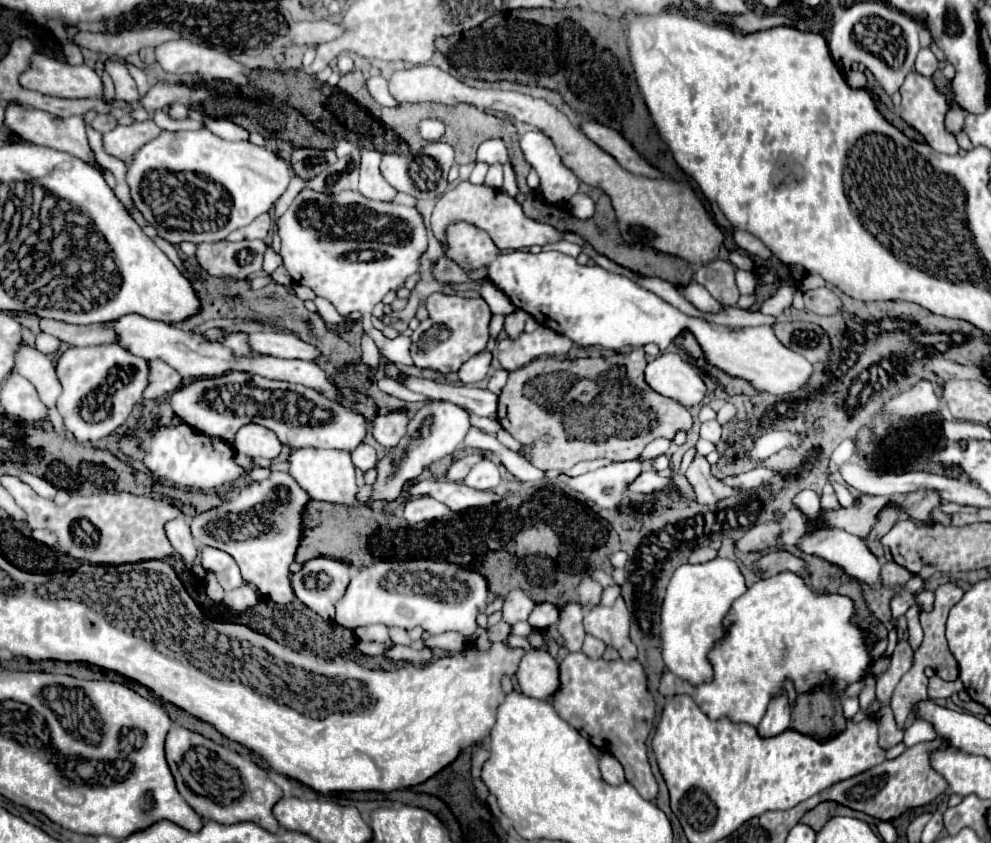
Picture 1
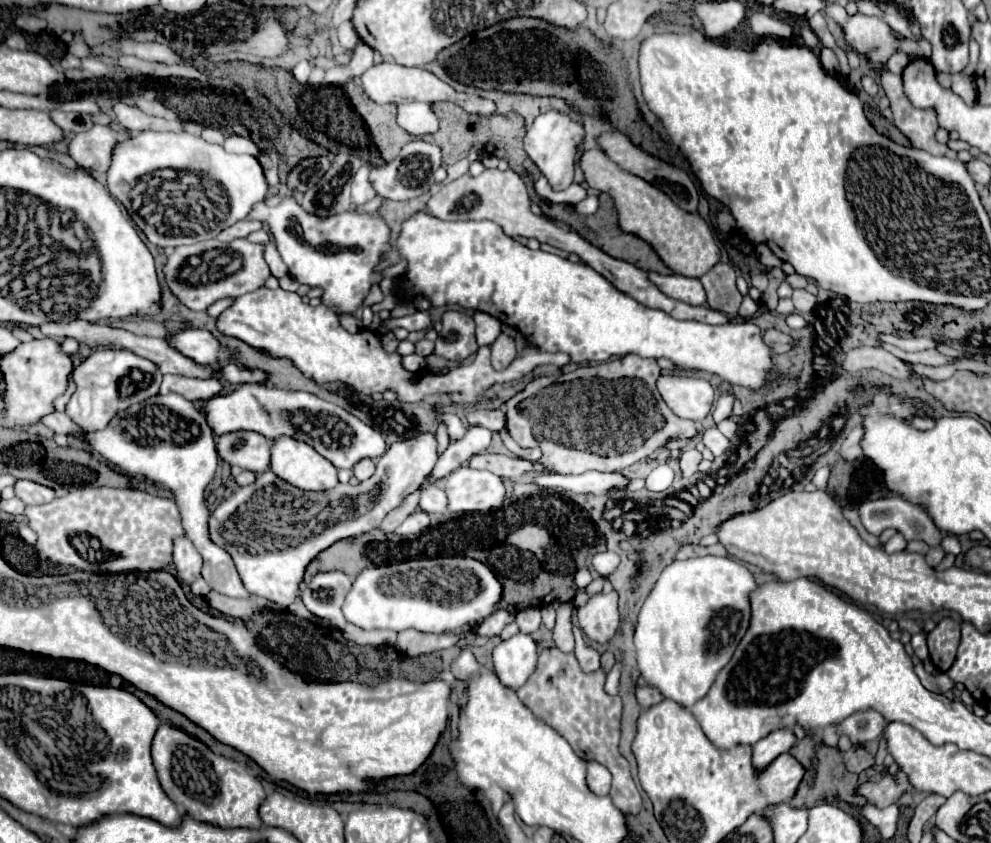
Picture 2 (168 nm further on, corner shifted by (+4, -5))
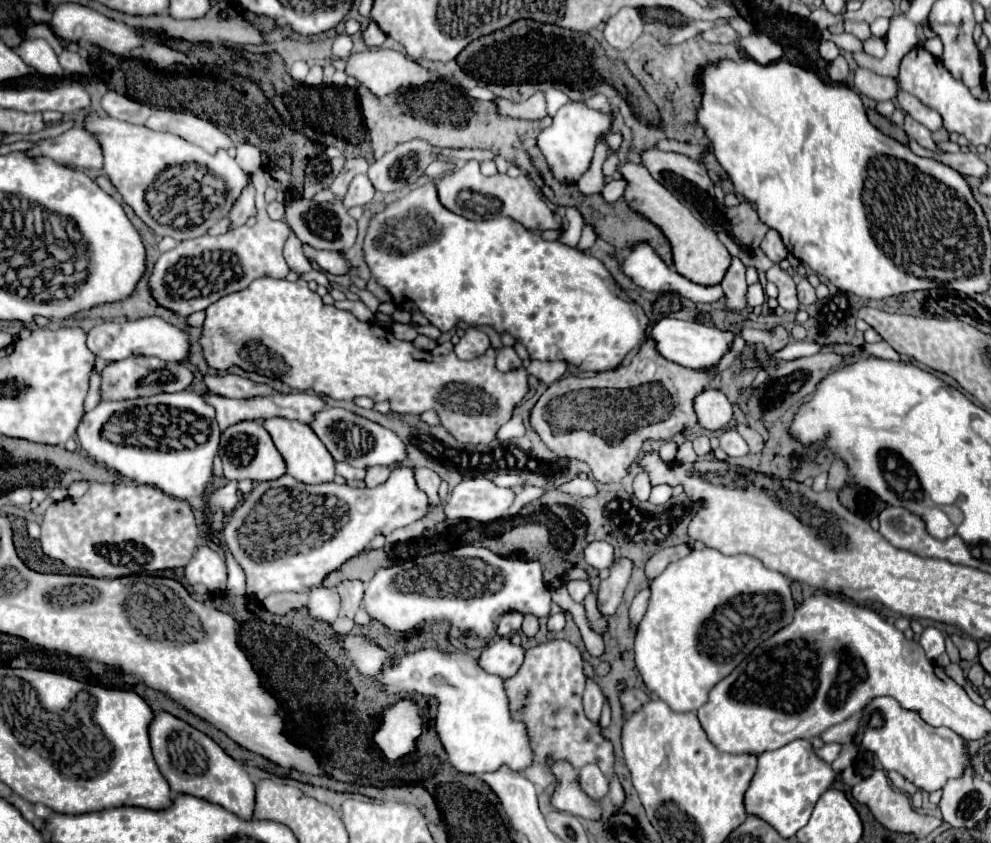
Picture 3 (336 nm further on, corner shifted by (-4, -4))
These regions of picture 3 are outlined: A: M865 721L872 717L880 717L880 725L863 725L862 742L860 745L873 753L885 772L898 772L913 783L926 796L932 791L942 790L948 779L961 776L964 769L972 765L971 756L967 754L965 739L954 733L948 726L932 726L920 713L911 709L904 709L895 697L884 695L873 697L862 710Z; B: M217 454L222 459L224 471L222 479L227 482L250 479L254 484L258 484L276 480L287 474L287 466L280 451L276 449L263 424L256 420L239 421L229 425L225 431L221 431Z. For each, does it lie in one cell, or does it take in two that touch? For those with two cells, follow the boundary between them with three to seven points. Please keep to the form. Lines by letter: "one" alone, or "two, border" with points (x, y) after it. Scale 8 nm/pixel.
A: one
B: one

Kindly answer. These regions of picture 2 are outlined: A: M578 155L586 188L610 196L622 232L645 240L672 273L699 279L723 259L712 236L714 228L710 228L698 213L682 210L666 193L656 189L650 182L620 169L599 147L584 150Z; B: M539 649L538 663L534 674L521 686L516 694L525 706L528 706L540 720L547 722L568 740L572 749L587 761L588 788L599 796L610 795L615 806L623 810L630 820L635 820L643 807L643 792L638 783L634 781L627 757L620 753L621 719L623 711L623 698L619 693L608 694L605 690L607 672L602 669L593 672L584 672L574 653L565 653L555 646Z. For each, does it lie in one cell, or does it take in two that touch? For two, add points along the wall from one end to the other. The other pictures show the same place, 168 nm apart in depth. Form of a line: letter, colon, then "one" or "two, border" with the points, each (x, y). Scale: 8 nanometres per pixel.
A: one
B: two, border (587, 761), (595, 760), (609, 771), (611, 775), (609, 794)

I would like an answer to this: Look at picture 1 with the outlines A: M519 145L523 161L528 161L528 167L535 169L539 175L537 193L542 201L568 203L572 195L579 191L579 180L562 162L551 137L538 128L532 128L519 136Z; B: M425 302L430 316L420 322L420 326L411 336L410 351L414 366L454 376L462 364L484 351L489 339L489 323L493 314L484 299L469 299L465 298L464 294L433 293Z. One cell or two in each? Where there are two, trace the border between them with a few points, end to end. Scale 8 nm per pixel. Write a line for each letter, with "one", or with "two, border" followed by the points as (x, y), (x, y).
A: one
B: one

